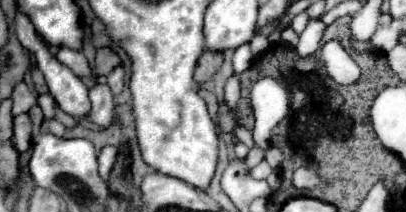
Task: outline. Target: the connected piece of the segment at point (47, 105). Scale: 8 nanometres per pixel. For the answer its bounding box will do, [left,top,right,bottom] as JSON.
[38,93,55,120]

